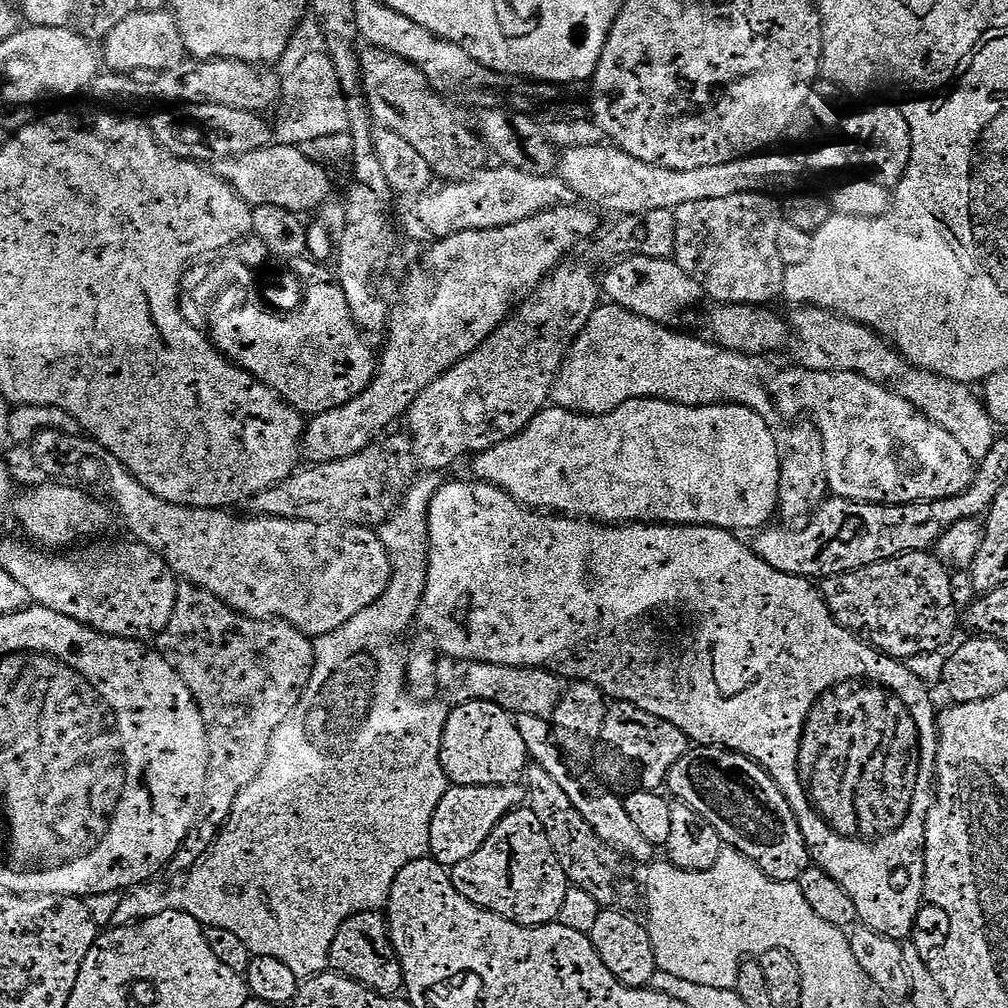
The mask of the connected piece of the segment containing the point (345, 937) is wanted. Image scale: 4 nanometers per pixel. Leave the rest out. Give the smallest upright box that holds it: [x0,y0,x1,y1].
[328,910,404,996]

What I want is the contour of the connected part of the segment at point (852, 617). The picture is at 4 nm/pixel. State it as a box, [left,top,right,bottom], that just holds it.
[822,551,958,662]

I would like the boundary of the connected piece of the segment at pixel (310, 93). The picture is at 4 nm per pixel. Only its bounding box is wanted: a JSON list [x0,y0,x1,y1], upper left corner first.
[274,51,349,147]

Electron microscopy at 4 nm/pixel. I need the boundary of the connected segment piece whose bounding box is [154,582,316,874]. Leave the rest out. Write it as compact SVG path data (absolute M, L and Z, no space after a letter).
M189 582L177 587L174 614L170 614L166 630L155 637L154 644L196 699L210 746L210 766L202 806L194 818L194 826L190 826L190 834L186 834L184 845L176 851L170 865L171 871L187 874L204 861L220 837L234 810L234 802L238 802L238 794L242 794L242 790L258 778L262 766L266 766L278 726L290 718L310 682L316 665L316 646L305 632L293 624L275 618L256 620L253 616L244 616L214 594Z

